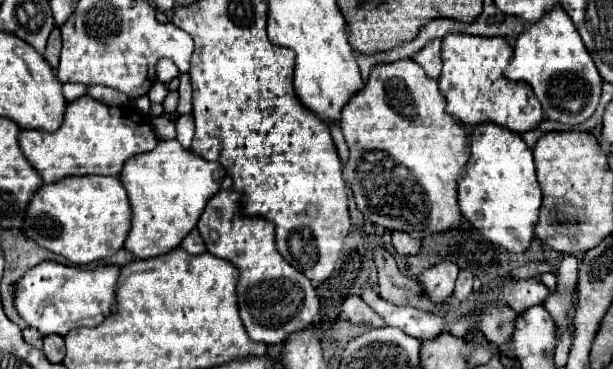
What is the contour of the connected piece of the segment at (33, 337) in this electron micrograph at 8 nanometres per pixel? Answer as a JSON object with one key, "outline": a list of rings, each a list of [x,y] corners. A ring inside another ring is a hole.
{"outline":[[[25,328],[25,330],[23,330],[23,338],[25,338],[27,344],[31,344],[31,346],[35,346],[35,348],[41,348],[41,346],[43,346],[43,336],[41,336],[41,332],[35,330],[35,328]]]}

